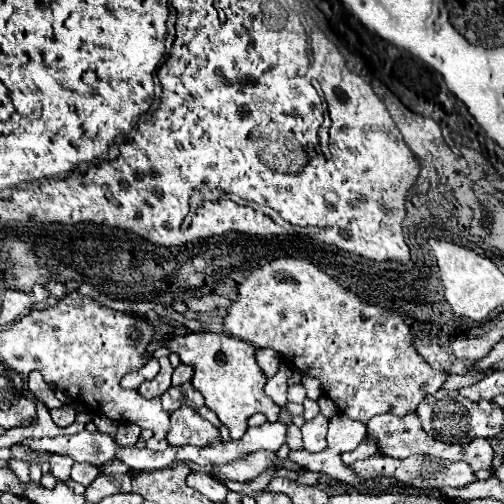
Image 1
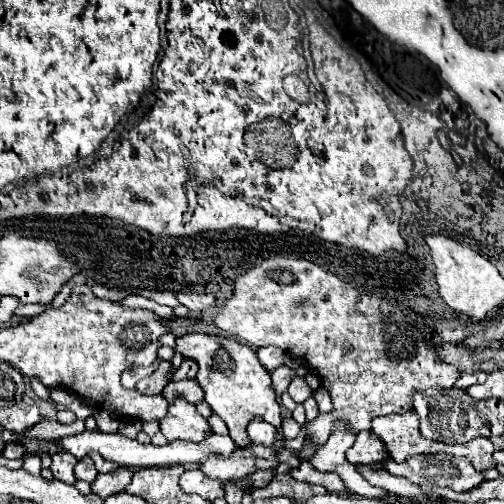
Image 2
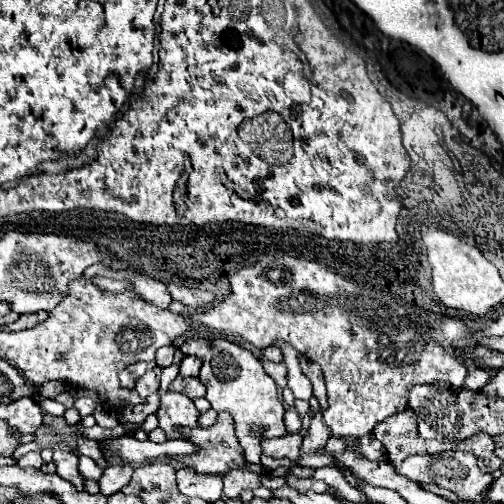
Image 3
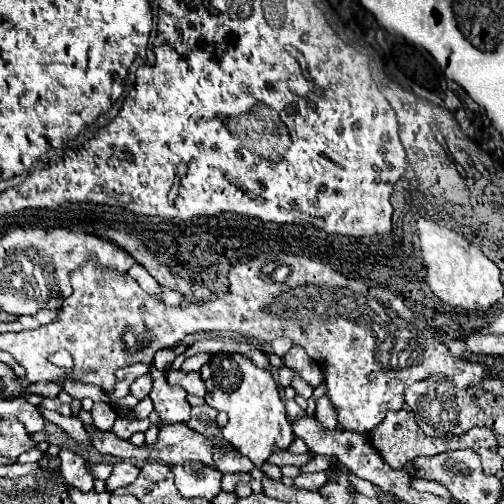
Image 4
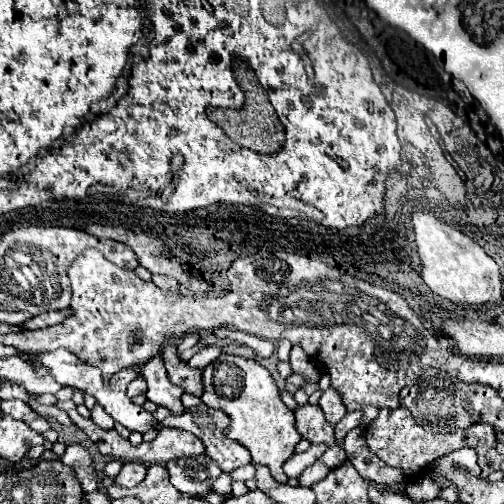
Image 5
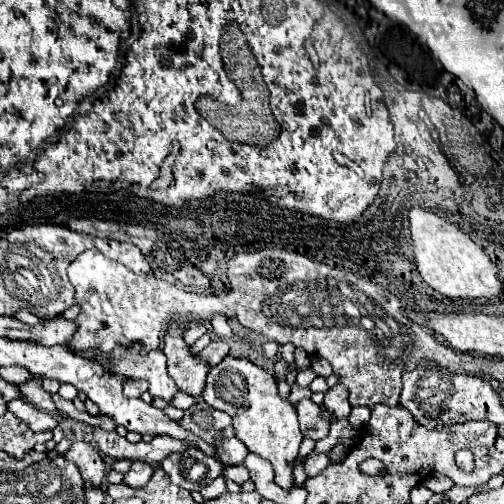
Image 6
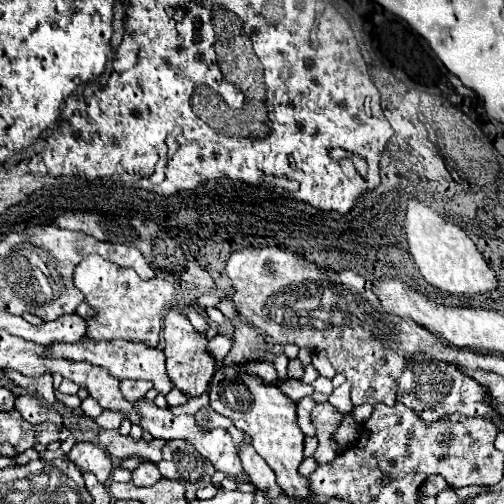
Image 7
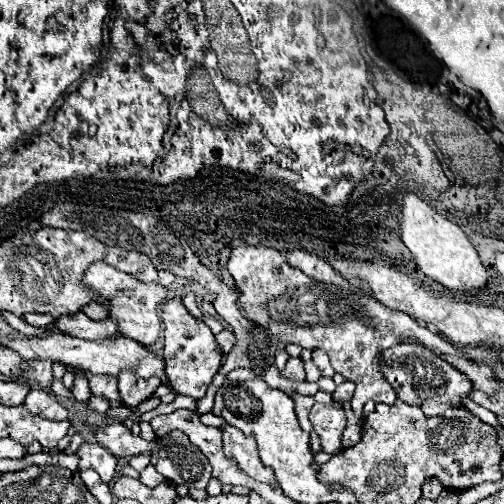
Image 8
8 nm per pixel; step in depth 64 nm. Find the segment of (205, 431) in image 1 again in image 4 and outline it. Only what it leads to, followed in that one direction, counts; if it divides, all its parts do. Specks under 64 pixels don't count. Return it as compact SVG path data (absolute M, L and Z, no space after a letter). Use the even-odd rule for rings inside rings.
M154 362L148 368L148 376L152 378L150 400L154 402L154 410L160 414L164 424L176 424L190 420L190 404L186 402L186 392L180 386L170 386L166 382L164 370L158 370Z

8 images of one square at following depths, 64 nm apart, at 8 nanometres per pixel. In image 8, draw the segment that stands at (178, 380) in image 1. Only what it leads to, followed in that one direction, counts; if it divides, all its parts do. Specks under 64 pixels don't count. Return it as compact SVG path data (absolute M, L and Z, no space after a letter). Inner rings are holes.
M222 330L222 332L216 336L216 340L218 340L218 344L222 346L222 352L228 354L230 348L234 346L234 342L236 342L236 336L234 336L232 330Z

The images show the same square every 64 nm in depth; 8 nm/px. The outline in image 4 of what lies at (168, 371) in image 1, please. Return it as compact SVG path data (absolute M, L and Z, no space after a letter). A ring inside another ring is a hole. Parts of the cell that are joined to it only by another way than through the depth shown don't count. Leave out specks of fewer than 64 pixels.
M140 376L140 378L136 378L134 382L132 382L132 386L130 386L130 394L132 396L136 396L136 398L146 398L148 394L150 394L150 376Z

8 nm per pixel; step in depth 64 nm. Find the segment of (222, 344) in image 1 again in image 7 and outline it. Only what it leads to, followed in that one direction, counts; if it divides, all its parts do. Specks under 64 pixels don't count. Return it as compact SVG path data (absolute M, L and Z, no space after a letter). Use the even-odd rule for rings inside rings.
M230 366L214 374L210 384L210 406L216 414L226 416L232 424L252 438L252 446L274 470L276 482L288 498L312 500L310 480L298 468L304 460L304 434L296 424L296 406L276 386L266 386L258 376L240 376L238 366Z

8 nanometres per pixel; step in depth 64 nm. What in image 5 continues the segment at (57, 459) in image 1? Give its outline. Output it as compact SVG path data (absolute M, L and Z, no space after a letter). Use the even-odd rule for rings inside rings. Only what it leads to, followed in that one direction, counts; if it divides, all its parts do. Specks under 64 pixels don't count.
M70 444L62 456L62 462L74 468L84 492L94 492L98 488L98 472L94 468L94 458L86 448L82 448L80 444Z

